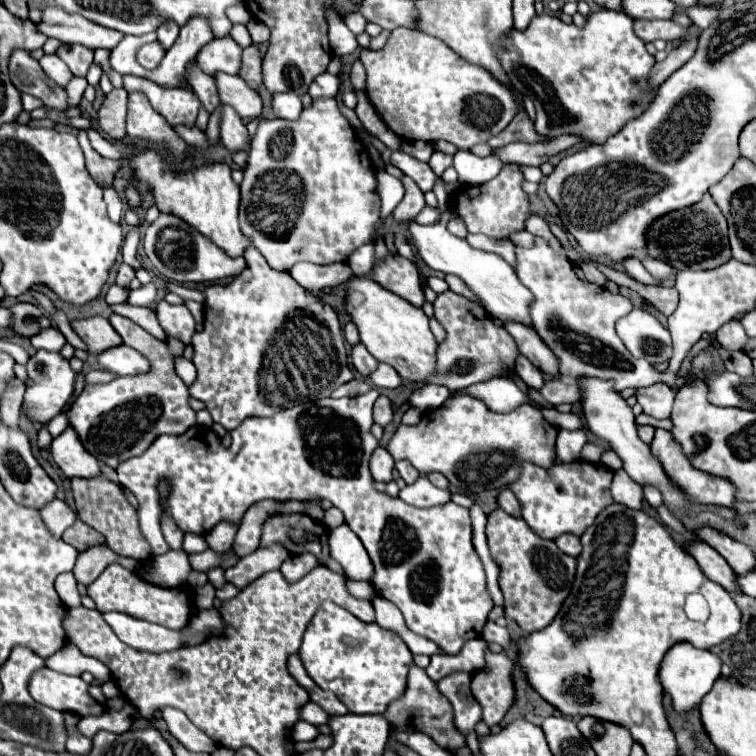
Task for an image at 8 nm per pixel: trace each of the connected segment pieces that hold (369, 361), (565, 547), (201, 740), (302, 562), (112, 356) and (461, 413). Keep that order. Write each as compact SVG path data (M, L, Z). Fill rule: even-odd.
M363 342L353 344L353 348L351 348L351 362L353 362L355 370L361 372L363 376L369 376L369 374L377 368L377 364L379 364L379 362L369 354L369 350L365 348Z
M561 534L555 542L557 542L557 546L559 546L565 554L569 554L569 556L579 556L579 554L581 554L581 542L579 542L579 538L573 536L573 534Z
M163 708L161 714L163 714L163 720L167 722L169 732L183 746L187 746L189 750L193 750L193 752L207 752L209 754L209 752L213 752L217 748L217 744L213 744L213 740L205 732L201 732L197 726L193 726L191 720L181 710Z
M309 553L290 555L279 568L287 582L297 582L317 566L317 559Z
M121 344L121 346L113 346L107 352L99 352L97 354L97 362L117 374L117 376L127 376L127 374L141 374L145 370L149 370L149 362L145 360L143 354L139 354L137 350Z
M459 394L445 408L425 412L417 426L401 424L387 450L395 460L409 460L421 474L445 474L455 490L467 486L499 490L519 478L525 462L551 468L555 462L555 436L557 428L529 402L509 414L497 414L481 400Z

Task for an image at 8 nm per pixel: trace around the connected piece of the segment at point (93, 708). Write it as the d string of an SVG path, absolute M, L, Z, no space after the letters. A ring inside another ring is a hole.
M43 668L33 674L29 682L29 694L43 706L73 712L77 716L99 716L105 712L105 706L99 704L89 694L89 684L79 676L59 674L55 670Z

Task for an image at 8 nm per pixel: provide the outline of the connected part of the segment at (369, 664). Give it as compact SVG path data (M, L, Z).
M321 604L315 612L311 624L305 630L303 644L299 648L299 658L307 674L325 690L331 690L353 714L383 714L389 702L401 698L407 690L407 674L413 664L413 654L397 636L397 632L381 628L377 622L363 622L345 608L337 604Z

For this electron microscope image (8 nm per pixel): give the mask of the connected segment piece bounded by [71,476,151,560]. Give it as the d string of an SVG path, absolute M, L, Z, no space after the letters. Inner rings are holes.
M93 476L93 478L71 478L71 486L73 486L75 508L79 512L79 518L85 524L93 526L97 532L101 532L105 536L107 546L113 552L137 560L147 560L151 556L151 548L149 544L145 544L145 538L137 528L135 508L127 502L127 498L123 496L121 488L115 482L107 480L105 476Z

